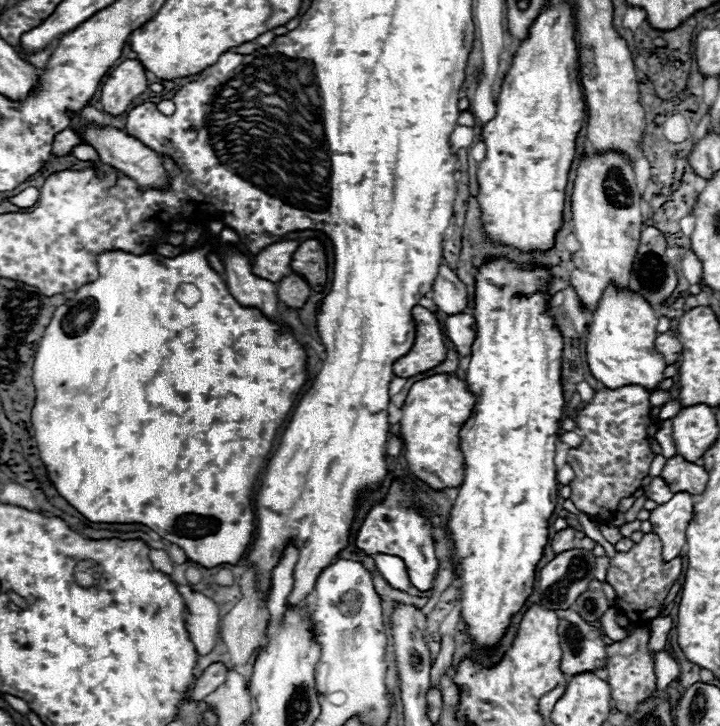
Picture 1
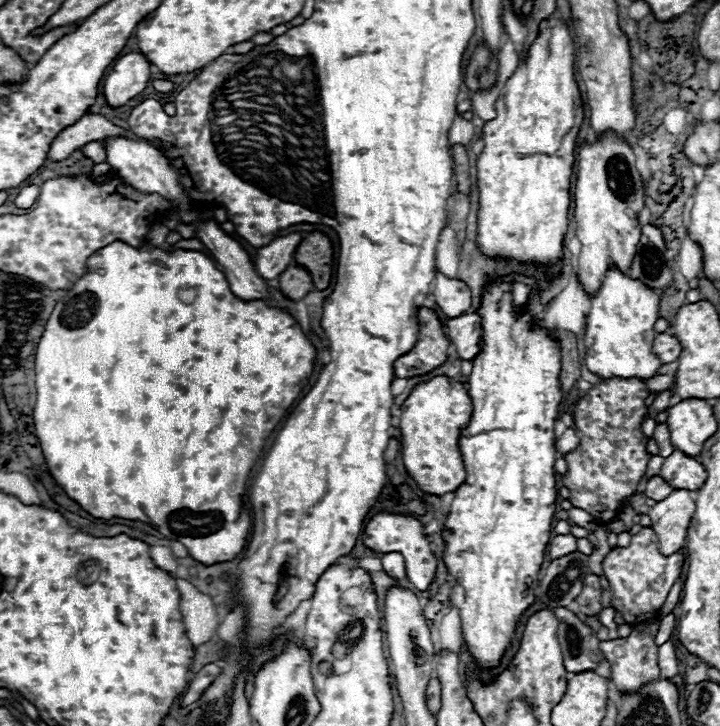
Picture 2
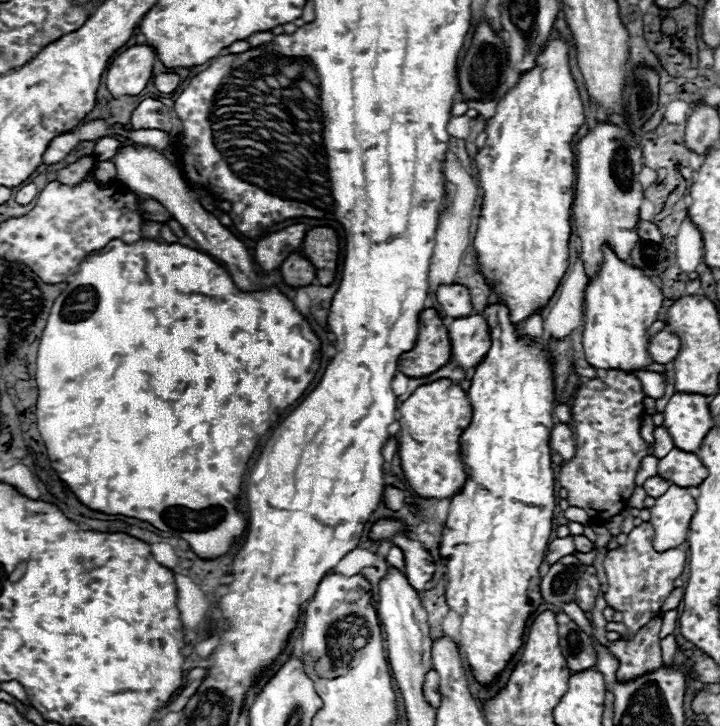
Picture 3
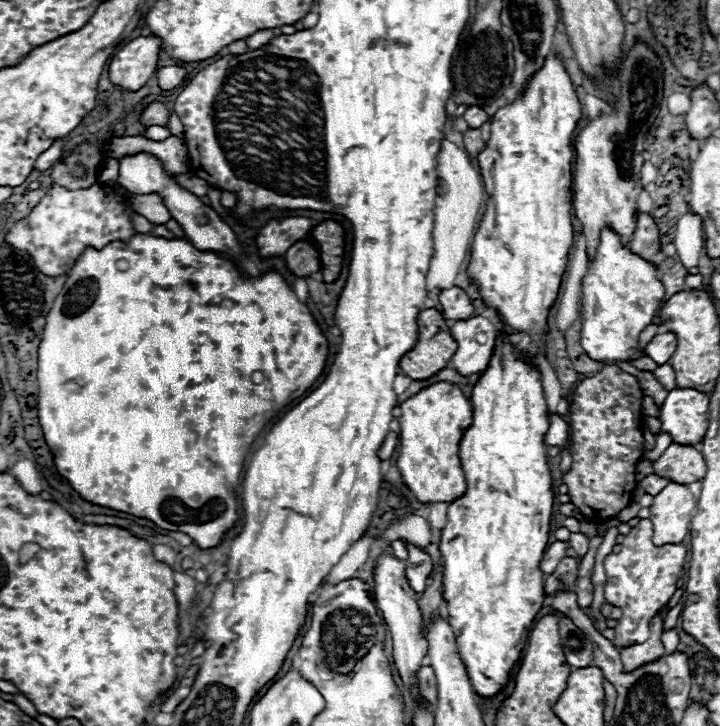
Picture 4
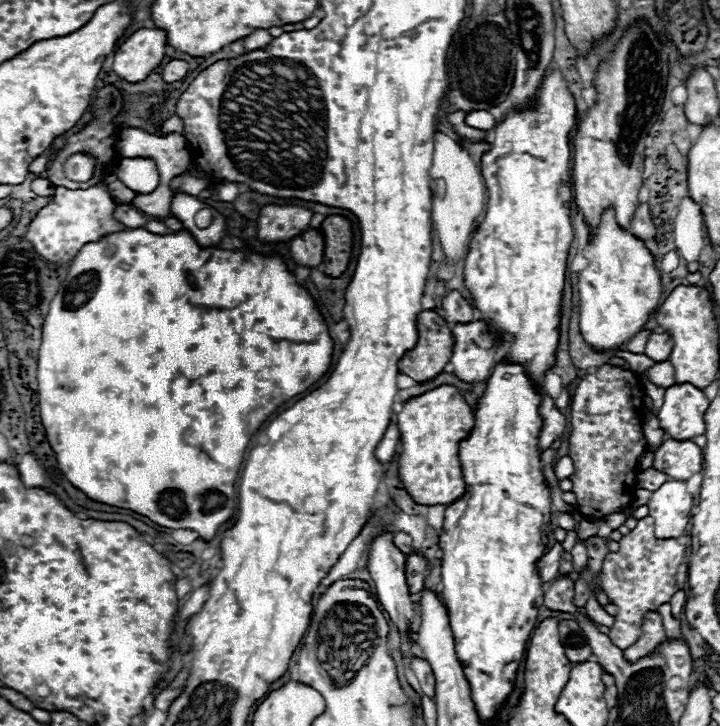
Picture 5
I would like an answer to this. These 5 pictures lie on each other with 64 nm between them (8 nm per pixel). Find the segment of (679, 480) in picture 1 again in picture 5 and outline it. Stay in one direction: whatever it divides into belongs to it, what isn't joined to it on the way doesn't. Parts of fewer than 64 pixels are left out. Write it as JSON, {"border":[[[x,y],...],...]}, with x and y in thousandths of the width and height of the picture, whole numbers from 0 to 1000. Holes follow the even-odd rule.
{"border":[[[925,603],[919,614],[908,623],[908,642],[917,650],[928,650],[936,661],[956,661],[978,645],[975,617],[961,606],[936,606]]]}

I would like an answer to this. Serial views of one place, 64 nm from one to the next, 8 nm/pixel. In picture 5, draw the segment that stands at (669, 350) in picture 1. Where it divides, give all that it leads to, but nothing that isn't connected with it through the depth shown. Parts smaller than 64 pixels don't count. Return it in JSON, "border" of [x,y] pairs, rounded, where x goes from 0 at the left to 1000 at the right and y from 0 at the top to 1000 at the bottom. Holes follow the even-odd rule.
{"border":[[[908,457],[900,463],[897,482],[894,482],[900,493],[906,493],[908,499],[922,499],[928,496],[931,485],[933,485],[933,463],[928,457],[919,457],[919,460]]]}

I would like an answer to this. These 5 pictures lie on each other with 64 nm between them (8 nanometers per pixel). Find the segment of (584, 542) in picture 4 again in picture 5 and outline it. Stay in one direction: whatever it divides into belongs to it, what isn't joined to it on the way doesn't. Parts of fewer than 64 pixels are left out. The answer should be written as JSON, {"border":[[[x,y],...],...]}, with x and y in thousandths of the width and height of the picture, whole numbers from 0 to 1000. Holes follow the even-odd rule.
{"border":[[[800,747],[800,752],[794,755],[797,785],[800,785],[800,788],[808,788],[808,785],[814,782],[814,771],[817,771],[817,766],[814,766],[814,752],[811,752],[811,747]]]}

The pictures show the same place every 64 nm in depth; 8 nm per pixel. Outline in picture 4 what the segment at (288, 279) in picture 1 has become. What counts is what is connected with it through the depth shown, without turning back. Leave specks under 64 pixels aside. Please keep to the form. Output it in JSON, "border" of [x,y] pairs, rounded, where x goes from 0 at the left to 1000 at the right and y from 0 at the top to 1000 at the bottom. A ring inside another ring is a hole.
{"border":[[[425,325],[422,331],[414,331],[411,336],[406,336],[400,342],[397,364],[400,364],[403,375],[408,375],[414,380],[431,380],[431,377],[436,377],[444,369],[442,342]]]}

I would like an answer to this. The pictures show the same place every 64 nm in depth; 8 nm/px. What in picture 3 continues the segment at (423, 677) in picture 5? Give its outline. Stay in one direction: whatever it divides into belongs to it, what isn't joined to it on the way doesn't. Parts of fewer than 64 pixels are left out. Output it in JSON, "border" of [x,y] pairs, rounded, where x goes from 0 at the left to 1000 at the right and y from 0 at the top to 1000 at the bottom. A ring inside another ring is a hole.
{"border":[[[603,923],[592,926],[589,931],[589,961],[594,964],[594,970],[600,970],[600,975],[611,972],[611,953],[608,953],[608,928]]]}

